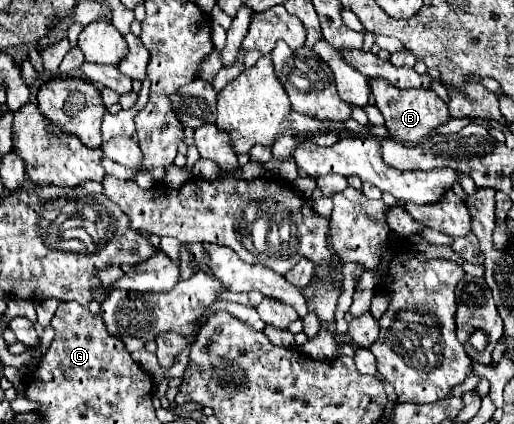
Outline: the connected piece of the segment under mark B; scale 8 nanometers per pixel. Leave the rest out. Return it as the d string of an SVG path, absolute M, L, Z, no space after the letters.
M373 78L369 82L369 86L371 86L373 98L375 98L375 106L379 108L379 112L385 118L387 130L399 142L409 142L409 144L415 142L417 144L425 136L429 136L435 126L439 126L439 124L443 124L443 122L449 120L449 110L445 106L445 102L433 90L423 90L423 88L401 90L401 88L391 86L383 78Z

